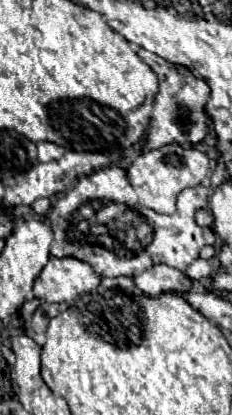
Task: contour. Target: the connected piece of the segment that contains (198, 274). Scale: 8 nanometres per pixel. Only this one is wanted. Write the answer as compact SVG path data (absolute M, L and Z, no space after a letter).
M197 258L195 262L191 262L191 266L185 268L183 274L185 274L191 282L199 282L199 280L205 280L205 278L207 278L207 276L203 276L203 274L207 272L207 268L209 268L209 272L211 272L211 266L209 266L205 260Z

